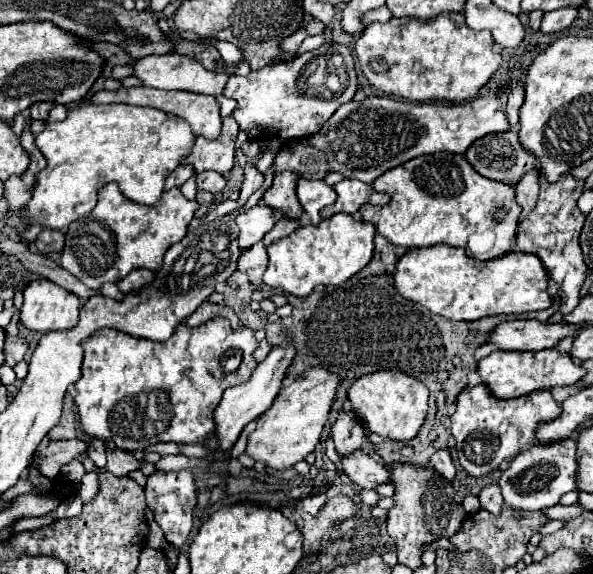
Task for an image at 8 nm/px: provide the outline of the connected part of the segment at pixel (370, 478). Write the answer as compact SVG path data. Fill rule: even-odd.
M362 450L354 452L352 456L342 456L344 472L350 480L360 484L364 490L376 490L380 484L390 484L390 470L384 466L382 460L364 454Z

